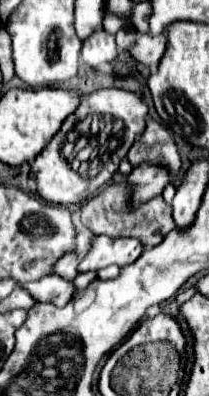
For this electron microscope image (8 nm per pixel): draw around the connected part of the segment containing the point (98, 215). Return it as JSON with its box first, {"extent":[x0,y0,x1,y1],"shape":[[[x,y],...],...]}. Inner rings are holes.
{"extent":[81,180,175,248],"shape":[[[127,180],[109,182],[97,196],[93,196],[89,202],[85,202],[81,206],[81,222],[93,234],[107,234],[113,238],[133,236],[139,242],[143,242],[145,248],[157,246],[165,238],[165,234],[175,228],[175,220],[171,218],[171,206],[163,200],[163,196],[155,196],[147,202],[133,206],[131,204],[131,188],[129,188]],[[131,226],[133,226],[133,234],[131,234]]]}

